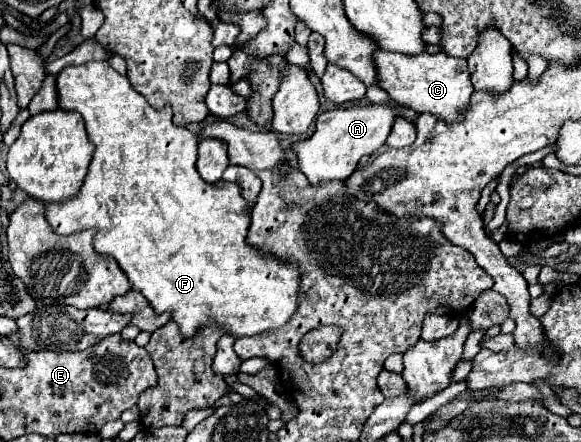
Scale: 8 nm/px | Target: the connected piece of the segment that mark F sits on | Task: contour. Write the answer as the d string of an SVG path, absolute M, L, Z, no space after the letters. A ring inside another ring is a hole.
M89 61L83 65L69 65L65 67L59 75L57 75L57 103L61 111L75 111L83 117L85 121L85 129L89 139L95 143L95 155L93 161L89 165L89 173L85 177L83 187L79 189L77 195L73 195L71 199L65 199L63 203L45 203L45 217L49 221L49 225L53 227L55 233L59 235L69 235L69 233L77 233L77 231L85 231L87 225L97 225L97 235L95 235L95 249L101 255L109 255L113 257L119 267L125 271L127 279L131 281L133 289L143 293L147 297L147 301L151 303L151 307L155 309L155 313L163 313L163 311L171 311L173 313L173 321L179 323L181 333L185 337L193 337L201 327L205 327L211 321L217 321L223 331L235 335L235 337L243 337L243 335L257 335L263 333L267 329L273 327L281 327L287 323L289 315L295 313L295 303L297 303L297 287L299 287L299 273L295 271L295 267L279 267L279 263L271 263L271 259L259 259L259 251L255 251L255 247L247 247L245 237L247 237L247 227L249 223L249 213L247 213L247 201L241 197L241 189L235 183L227 183L227 181L219 181L219 183L205 183L199 175L197 175L197 145L199 145L199 137L193 135L189 129L185 127L177 127L171 117L171 107L163 107L163 109L153 109L143 95L139 95L129 79L121 73L117 73L109 61Z

